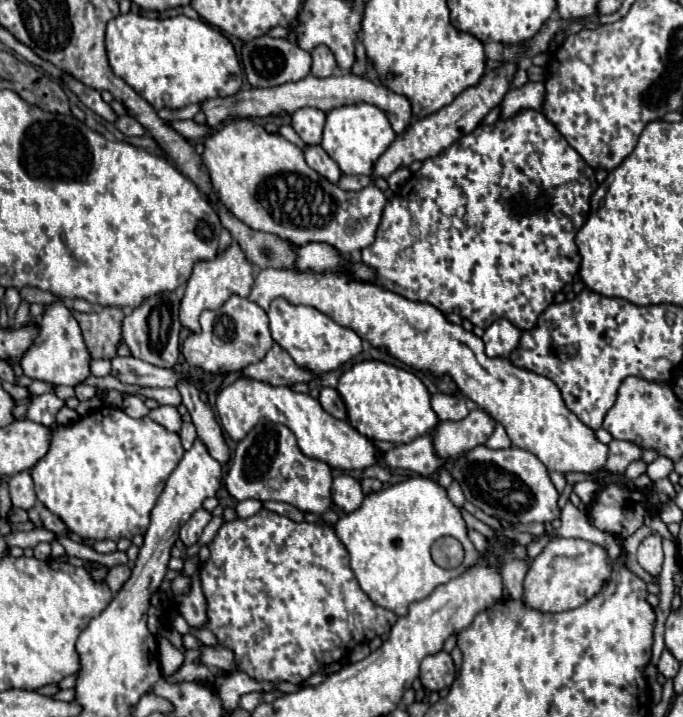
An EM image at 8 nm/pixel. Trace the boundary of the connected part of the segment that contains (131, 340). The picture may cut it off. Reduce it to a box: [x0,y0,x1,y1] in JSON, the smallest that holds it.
[122,292,180,368]

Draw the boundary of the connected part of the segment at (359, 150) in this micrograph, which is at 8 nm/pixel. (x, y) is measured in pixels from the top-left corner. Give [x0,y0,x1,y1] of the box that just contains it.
[322,104,396,176]

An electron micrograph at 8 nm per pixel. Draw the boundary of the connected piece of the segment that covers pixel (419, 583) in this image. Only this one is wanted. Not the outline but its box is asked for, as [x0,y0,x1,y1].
[334,476,478,616]

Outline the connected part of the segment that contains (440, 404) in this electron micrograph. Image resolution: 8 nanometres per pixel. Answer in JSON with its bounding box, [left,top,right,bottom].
[432,394,468,420]

